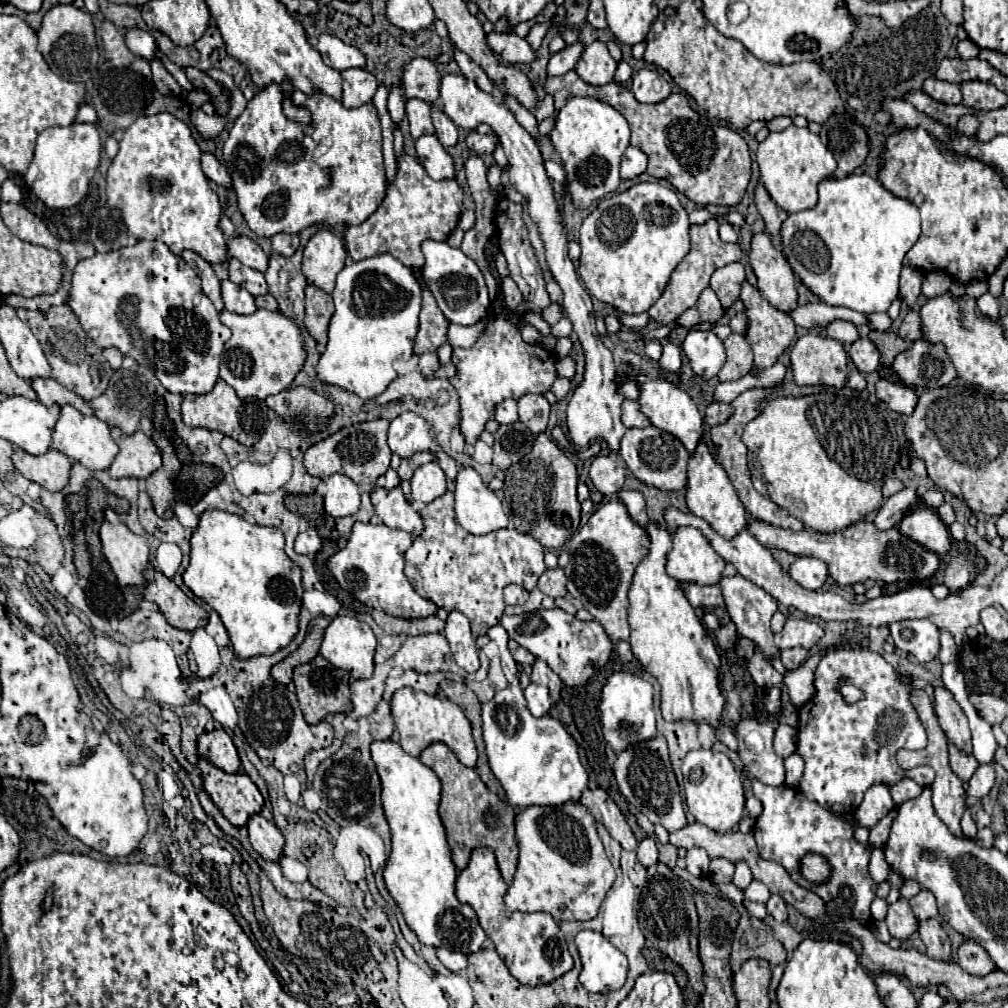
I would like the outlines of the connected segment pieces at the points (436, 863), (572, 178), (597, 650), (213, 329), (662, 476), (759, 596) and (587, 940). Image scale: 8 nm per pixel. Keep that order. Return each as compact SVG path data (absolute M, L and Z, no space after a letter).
M390 739L374 741L370 745L370 751L372 751L372 759L376 763L376 771L378 771L380 783L382 783L384 815L386 815L386 821L392 831L392 851L390 851L386 867L384 867L386 889L398 903L398 907L406 919L406 925L418 935L420 943L432 945L432 947L446 945L446 949L460 951L464 955L478 951L482 947L486 935L484 935L482 927L478 925L478 917L476 917L474 909L470 905L462 905L454 893L454 883L456 883L458 873L452 863L452 853L450 853L450 847L446 841L446 831L444 831L444 825L438 815L440 789L442 789L438 777L434 775L434 771L430 767L424 767L424 763L420 763L420 759L408 755L398 743L394 743Z
M572 97L556 119L552 145L566 171L566 189L576 207L590 207L596 199L612 193L620 185L620 159L630 145L630 127L622 113L608 103L590 97Z
M554 607L550 611L534 611L522 615L502 615L500 625L506 629L508 637L518 645L528 649L534 657L546 661L552 671L560 675L566 685L584 685L600 667L608 663L608 657L614 649L612 641L604 633L602 625L596 621L580 621L574 615Z
M138 241L134 247L122 247L112 253L96 253L90 259L82 259L74 269L68 305L98 347L116 347L140 365L152 369L170 393L188 395L212 391L218 379L224 343L230 339L230 329L220 323L218 311L200 287L200 277L164 243Z
M652 425L644 429L628 429L620 443L620 457L624 459L628 471L646 485L654 485L666 491L676 491L686 487L686 481L688 481L686 465L688 465L690 453L674 435L668 435Z
M734 575L734 577L722 577L720 579L720 589L722 589L722 595L724 595L724 601L726 601L726 609L732 617L732 621L736 623L736 629L742 637L748 637L752 639L760 649L762 653L770 659L772 655L778 653L774 641L772 641L772 631L770 631L770 619L772 615L778 611L778 603L776 599L766 593L762 587L754 585L752 581L744 579L742 575Z
M580 931L574 941L582 961L578 979L588 993L610 993L624 985L628 961L602 933Z

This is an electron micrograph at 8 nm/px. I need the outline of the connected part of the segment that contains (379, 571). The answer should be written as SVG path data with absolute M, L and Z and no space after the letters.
M354 523L346 547L328 559L328 569L342 589L350 591L368 607L382 609L388 615L416 619L436 613L432 601L416 595L412 583L404 575L404 553L412 545L412 535L390 527L370 527L370 523Z

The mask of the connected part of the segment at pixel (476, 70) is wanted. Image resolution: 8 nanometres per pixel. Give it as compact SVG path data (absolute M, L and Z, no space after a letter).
M454 47L454 59L456 59L456 63L458 63L458 67L460 67L460 71L464 73L466 79L476 81L476 85L478 85L482 91L486 91L486 93L492 93L492 91L494 91L494 83L488 79L488 75L484 73L484 69L482 69L480 65L476 65L472 59L468 59L468 55L464 55L464 53L462 53L460 49L456 49L456 47Z

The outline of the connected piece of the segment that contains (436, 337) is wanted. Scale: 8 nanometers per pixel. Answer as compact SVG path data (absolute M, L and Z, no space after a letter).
M422 287L422 311L420 311L420 327L416 333L414 355L422 355L426 351L438 351L440 345L446 345L450 321L438 309L428 287Z

